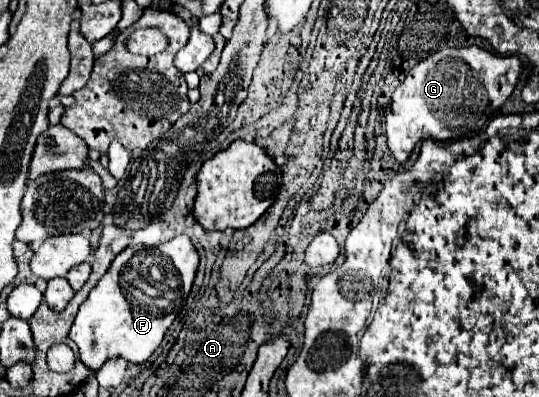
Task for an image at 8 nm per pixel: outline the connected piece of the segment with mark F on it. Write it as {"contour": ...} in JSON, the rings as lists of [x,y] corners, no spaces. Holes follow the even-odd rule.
{"contour":[[[178,235],[157,248],[171,258],[176,274],[171,274],[171,270],[165,272],[159,256],[151,258],[151,254],[141,254],[139,248],[125,248],[81,304],[69,338],[77,344],[79,358],[91,372],[97,372],[109,358],[125,358],[131,364],[143,364],[161,344],[167,328],[177,316],[177,306],[183,306],[195,278],[199,254],[186,235]],[[139,258],[147,260],[143,262]],[[173,296],[175,300],[179,296],[179,304],[173,304]]]}

